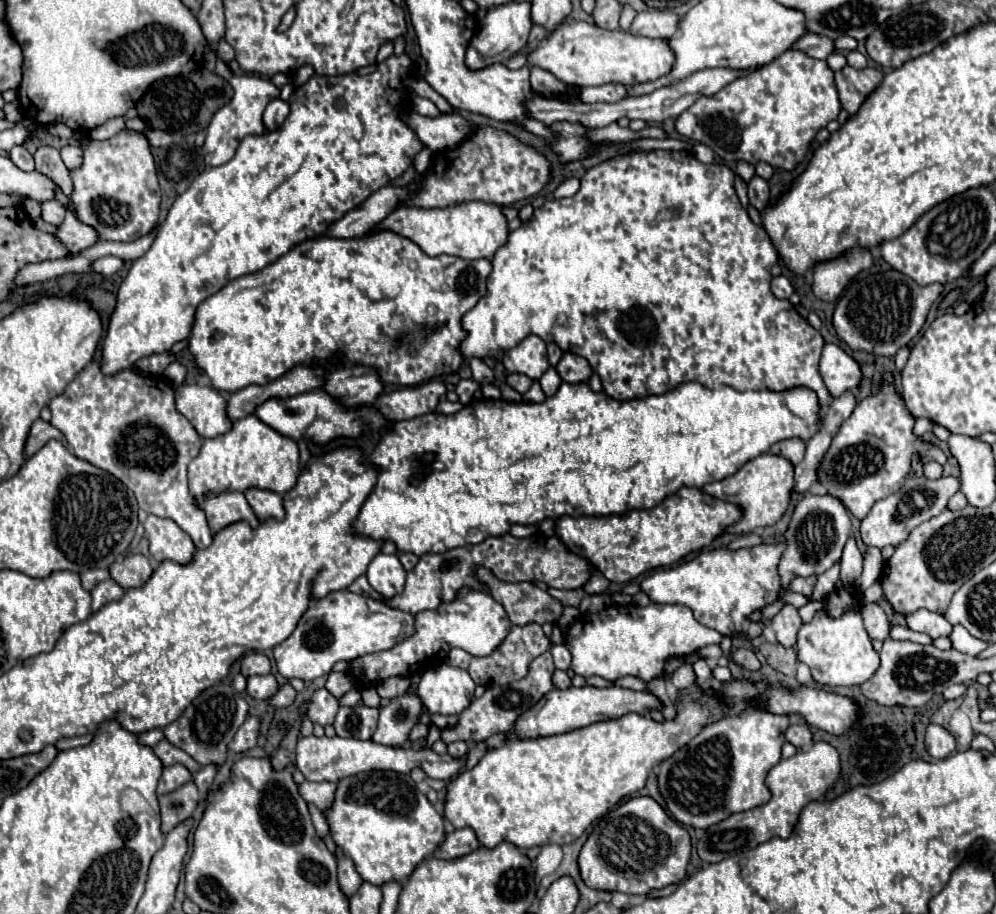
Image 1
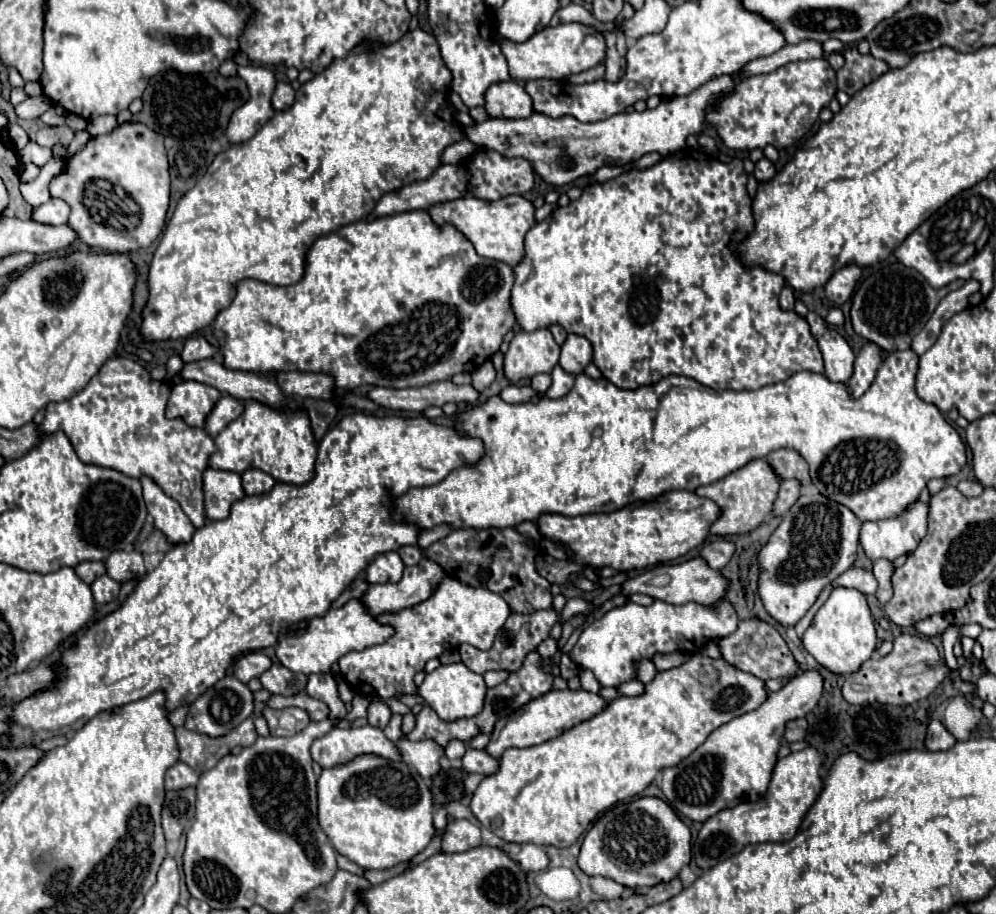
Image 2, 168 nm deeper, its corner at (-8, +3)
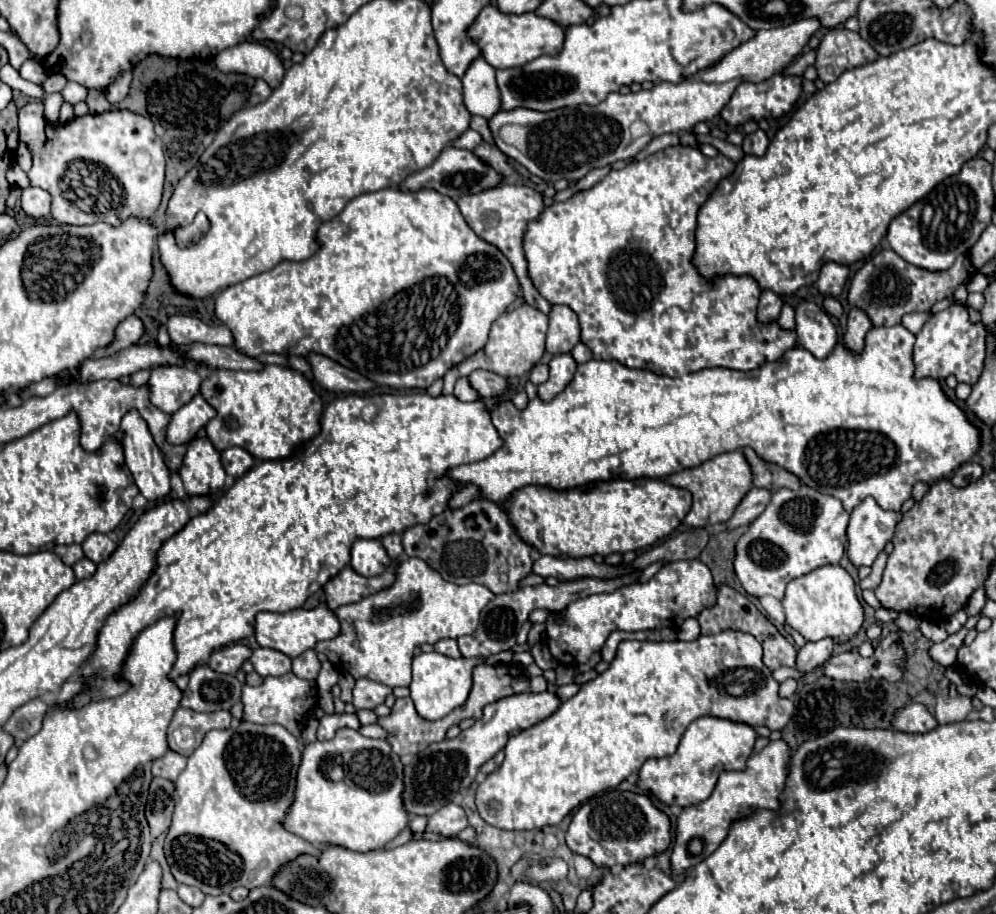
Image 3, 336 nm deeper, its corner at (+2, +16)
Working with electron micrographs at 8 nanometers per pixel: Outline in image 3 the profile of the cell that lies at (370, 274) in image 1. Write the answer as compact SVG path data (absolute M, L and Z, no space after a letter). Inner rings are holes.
M382 188L376 192L356 196L354 200L350 200L346 204L346 208L336 218L332 218L320 226L318 242L322 244L322 248L312 258L302 260L302 262L284 260L278 266L274 266L272 270L252 276L244 282L232 284L222 294L216 296L216 316L226 326L230 326L238 350L242 350L244 354L252 357L272 352L282 354L282 356L286 356L286 352L290 356L306 356L310 352L320 352L320 354L332 358L334 362L360 372L362 376L376 382L378 386L388 386L394 390L426 390L436 378L444 378L444 374L450 368L464 362L466 358L470 358L474 352L478 352L486 344L490 324L506 312L506 308L518 298L518 292L520 292L520 282L512 270L512 264L506 262L506 256L496 246L482 240L466 224L466 220L462 218L462 214L458 210L458 204L450 196L444 196L444 194L428 190L428 188L420 188L418 192L404 192L400 188Z

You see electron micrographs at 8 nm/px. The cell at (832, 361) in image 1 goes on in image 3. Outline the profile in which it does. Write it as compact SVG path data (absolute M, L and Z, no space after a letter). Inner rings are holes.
M800 302L796 306L796 334L798 344L816 358L826 358L838 342L834 324L814 302Z

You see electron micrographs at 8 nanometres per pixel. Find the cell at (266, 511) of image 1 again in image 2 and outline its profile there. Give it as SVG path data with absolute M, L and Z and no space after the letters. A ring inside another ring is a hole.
M248 469L242 475L242 485L246 495L264 495L270 493L270 489L276 485L276 479L272 479L268 473L260 471L260 469Z

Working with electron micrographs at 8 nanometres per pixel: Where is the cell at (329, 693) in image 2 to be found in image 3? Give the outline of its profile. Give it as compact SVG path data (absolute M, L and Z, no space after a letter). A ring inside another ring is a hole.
M306 650L302 656L296 656L292 660L292 672L300 678L314 680L318 676L318 670L320 670L320 660L316 658L314 650Z

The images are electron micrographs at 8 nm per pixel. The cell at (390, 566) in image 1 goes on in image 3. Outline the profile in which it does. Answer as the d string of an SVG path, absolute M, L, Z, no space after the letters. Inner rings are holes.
M356 540L350 550L350 568L360 576L380 576L390 564L380 540Z

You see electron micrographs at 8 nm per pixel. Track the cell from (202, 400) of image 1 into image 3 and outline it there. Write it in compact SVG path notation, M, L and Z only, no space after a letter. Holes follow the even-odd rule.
M156 366L150 370L150 402L166 414L188 404L200 390L202 376L190 366Z

